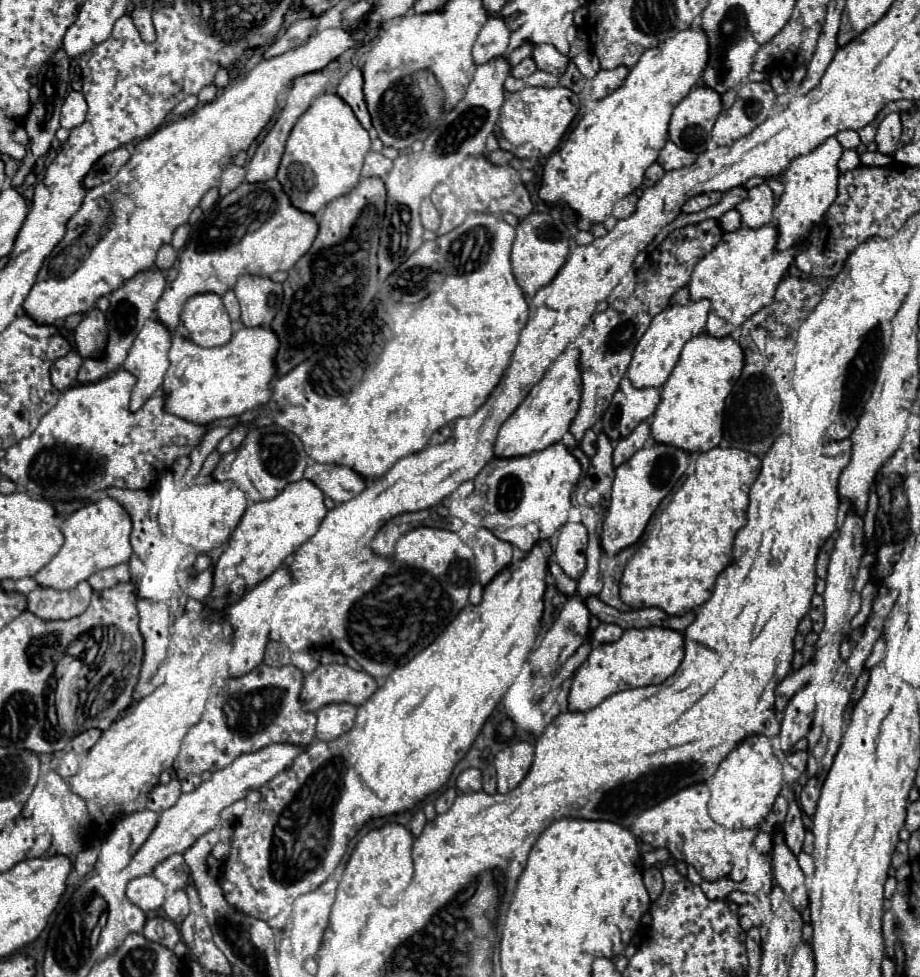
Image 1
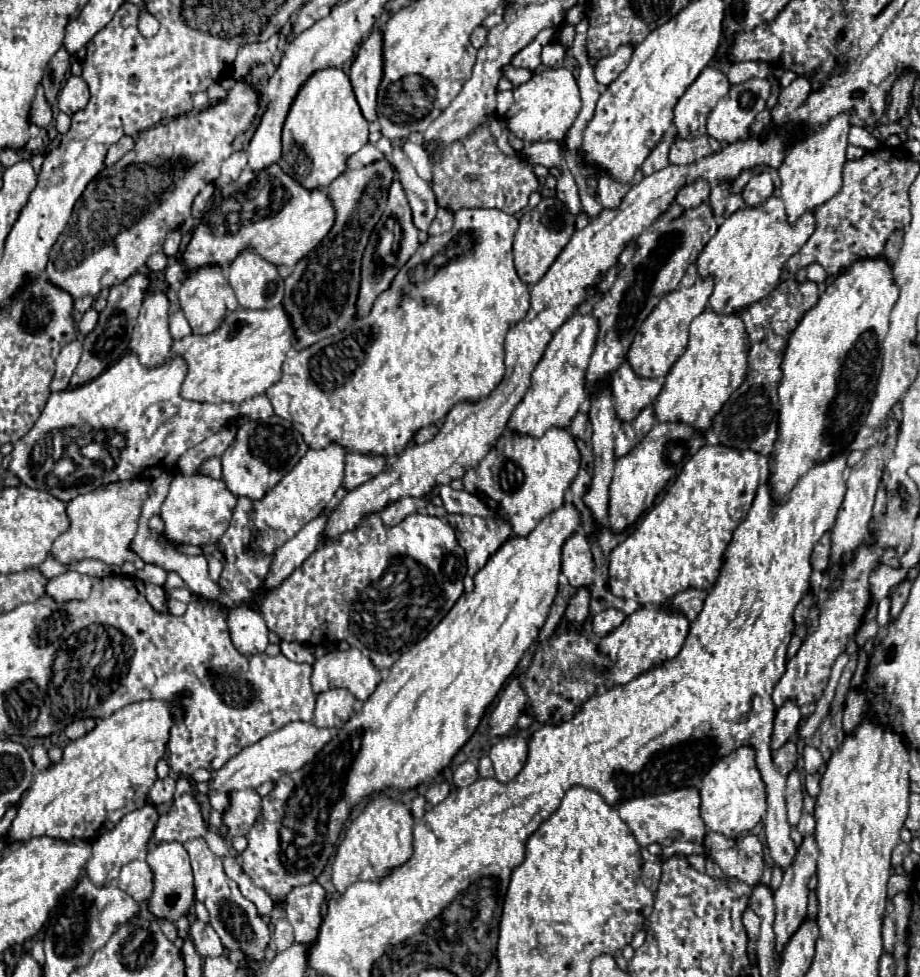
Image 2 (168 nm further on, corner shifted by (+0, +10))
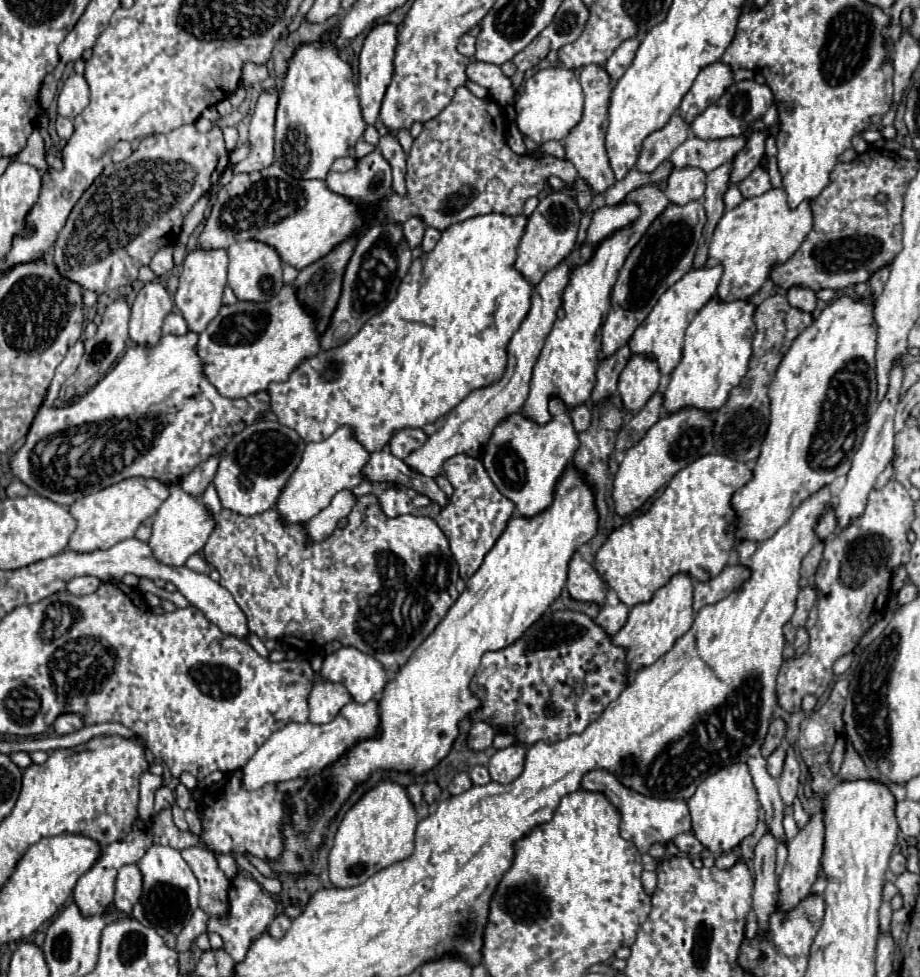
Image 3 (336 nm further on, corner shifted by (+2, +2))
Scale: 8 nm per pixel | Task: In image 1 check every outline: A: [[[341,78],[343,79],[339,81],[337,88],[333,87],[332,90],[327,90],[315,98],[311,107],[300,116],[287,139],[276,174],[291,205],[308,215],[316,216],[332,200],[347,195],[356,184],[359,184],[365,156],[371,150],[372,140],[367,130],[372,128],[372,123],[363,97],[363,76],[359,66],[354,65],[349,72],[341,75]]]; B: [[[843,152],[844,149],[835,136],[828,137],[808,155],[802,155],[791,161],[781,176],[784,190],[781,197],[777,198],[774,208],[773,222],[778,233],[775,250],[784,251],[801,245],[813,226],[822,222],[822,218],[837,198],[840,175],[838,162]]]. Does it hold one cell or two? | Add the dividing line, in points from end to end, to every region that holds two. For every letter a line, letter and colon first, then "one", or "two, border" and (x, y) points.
A: two, border (332, 89), (352, 110), (358, 122), (366, 130)
B: one

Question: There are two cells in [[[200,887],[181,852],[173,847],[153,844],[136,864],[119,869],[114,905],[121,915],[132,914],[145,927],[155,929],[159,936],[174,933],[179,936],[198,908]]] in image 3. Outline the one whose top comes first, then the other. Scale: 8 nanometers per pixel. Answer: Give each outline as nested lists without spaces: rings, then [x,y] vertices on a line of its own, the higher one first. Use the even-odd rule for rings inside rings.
[[[153,844],[147,849],[137,867],[142,874],[141,898],[134,905],[132,917],[145,927],[155,929],[159,936],[174,933],[179,936],[198,908],[200,887],[181,852],[173,847]]]
[[[137,864],[124,865],[119,869],[116,882],[114,905],[121,915],[132,914],[134,905],[141,898],[142,874]]]

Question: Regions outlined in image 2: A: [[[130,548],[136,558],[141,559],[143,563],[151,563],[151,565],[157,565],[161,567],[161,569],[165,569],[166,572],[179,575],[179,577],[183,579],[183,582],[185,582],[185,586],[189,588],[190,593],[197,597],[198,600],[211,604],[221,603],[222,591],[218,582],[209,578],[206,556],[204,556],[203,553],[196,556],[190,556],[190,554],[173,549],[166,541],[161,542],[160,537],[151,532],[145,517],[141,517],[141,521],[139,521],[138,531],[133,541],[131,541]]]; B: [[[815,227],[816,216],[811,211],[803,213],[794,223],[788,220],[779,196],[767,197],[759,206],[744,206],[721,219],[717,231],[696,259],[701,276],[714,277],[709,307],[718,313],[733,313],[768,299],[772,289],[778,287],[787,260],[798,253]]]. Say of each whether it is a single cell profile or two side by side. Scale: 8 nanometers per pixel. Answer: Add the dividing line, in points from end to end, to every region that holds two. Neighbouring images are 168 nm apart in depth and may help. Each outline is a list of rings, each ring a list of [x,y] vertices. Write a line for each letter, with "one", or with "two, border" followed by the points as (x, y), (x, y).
A: one
B: one

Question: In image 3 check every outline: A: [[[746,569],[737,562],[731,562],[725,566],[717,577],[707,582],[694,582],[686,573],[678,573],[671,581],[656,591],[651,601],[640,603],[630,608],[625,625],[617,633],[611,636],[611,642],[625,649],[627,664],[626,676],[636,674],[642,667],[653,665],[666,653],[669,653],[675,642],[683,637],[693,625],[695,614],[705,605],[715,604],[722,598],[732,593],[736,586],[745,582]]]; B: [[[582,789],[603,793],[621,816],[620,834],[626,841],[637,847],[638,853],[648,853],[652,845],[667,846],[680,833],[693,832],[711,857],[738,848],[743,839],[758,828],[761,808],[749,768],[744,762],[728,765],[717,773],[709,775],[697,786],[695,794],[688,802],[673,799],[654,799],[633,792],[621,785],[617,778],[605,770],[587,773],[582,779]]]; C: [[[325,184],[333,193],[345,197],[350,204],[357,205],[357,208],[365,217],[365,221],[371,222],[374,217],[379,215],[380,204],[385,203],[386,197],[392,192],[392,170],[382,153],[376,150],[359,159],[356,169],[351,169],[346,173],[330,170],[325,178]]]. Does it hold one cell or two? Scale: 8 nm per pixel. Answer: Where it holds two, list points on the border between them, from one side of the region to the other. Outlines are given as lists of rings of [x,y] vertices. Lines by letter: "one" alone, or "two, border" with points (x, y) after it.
A: two, border (695, 583), (693, 585), (691, 602), (694, 614)
B: two, border (687, 802), (690, 817), (692, 831)
C: one

